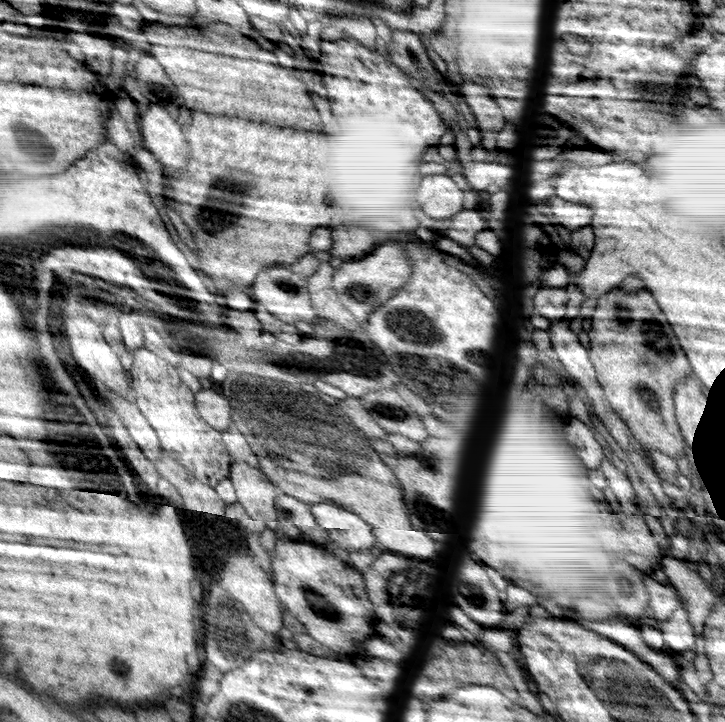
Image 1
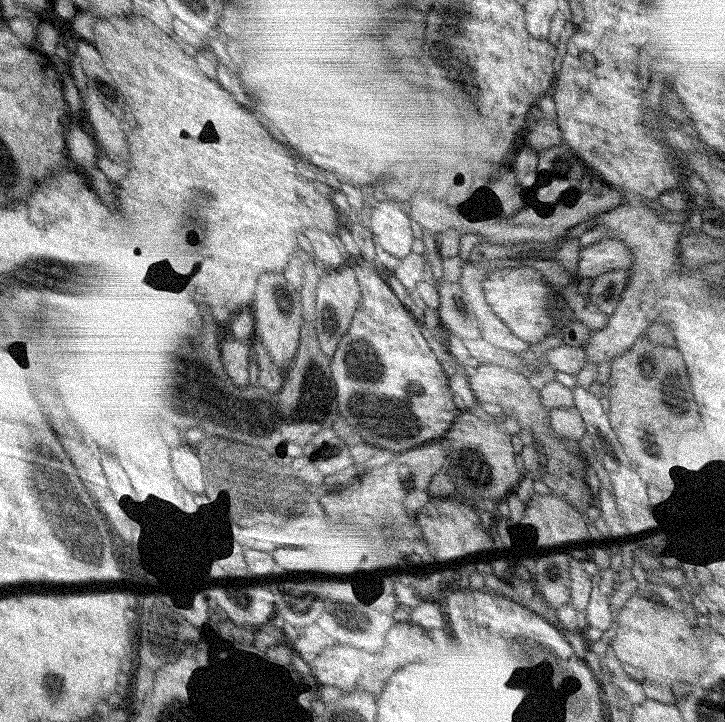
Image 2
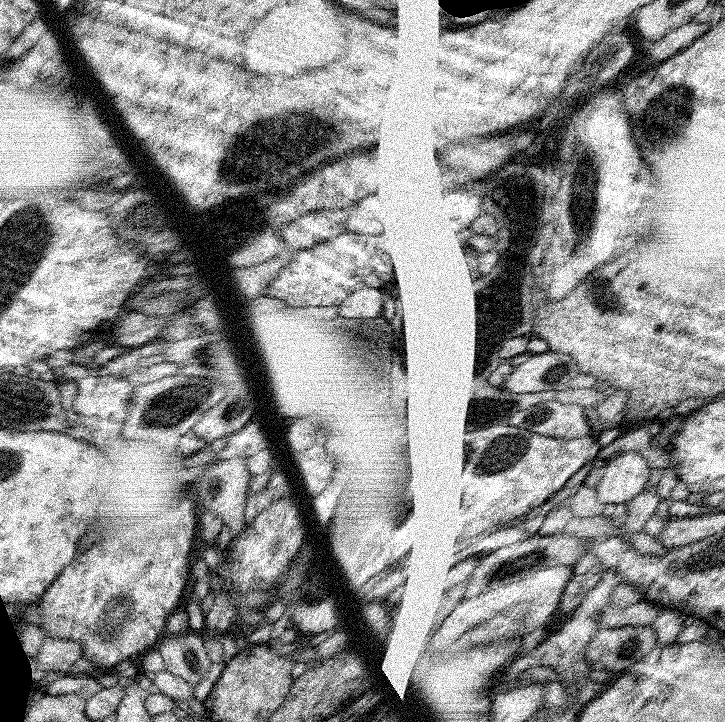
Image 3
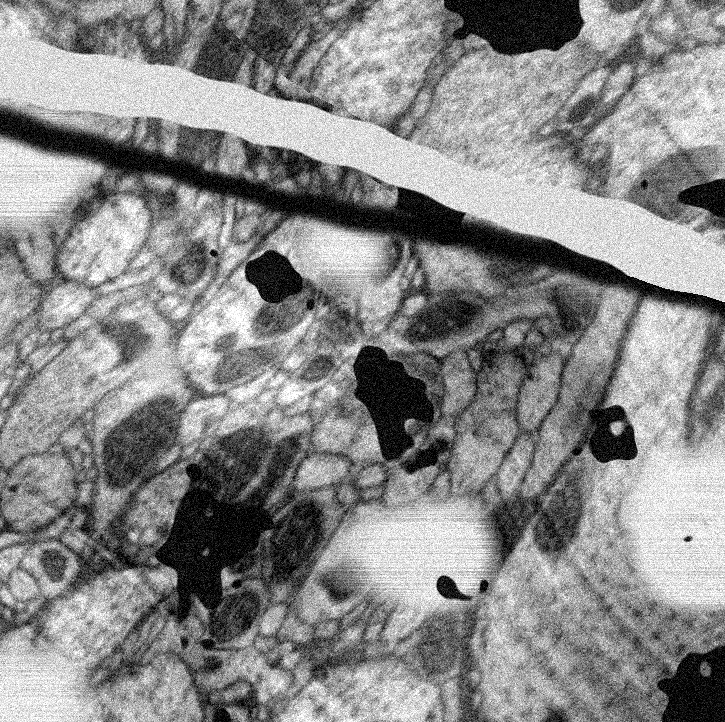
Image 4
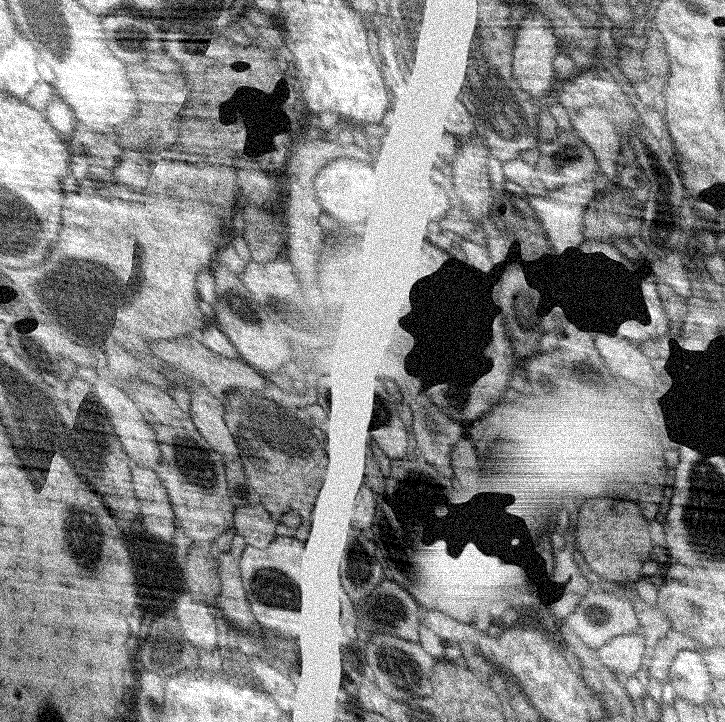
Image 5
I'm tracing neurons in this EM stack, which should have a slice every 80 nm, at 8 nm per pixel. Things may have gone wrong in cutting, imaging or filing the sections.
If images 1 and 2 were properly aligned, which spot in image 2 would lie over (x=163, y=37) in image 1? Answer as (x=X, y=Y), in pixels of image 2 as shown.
(x=96, y=23)

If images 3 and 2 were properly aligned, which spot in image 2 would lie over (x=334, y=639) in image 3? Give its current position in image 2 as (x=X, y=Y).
(x=526, y=464)

